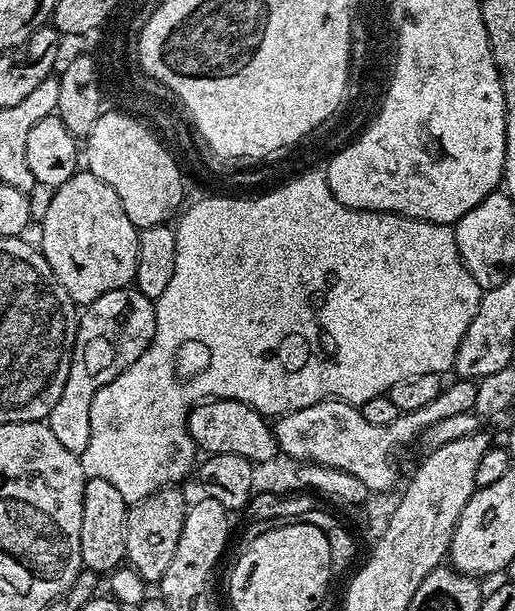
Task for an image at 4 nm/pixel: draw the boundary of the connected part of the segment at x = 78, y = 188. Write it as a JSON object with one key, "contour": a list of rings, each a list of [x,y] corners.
{"contour":[[[76,172],[65,184],[55,187],[53,204],[49,204],[41,226],[45,260],[76,307],[86,308],[105,292],[122,290],[134,283],[139,230],[125,216],[117,192],[105,180],[89,172]]]}

